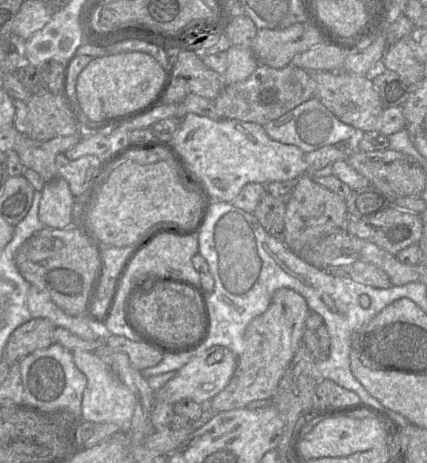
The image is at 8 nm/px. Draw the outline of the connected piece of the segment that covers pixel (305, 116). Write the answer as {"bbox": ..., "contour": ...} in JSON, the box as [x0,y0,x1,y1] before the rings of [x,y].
{"bbox":[264,96,356,153],"contour":[[[315,96],[280,118],[270,121],[264,125],[264,128],[271,139],[283,144],[295,145],[305,153],[340,141],[356,139],[356,129],[336,118]]]}

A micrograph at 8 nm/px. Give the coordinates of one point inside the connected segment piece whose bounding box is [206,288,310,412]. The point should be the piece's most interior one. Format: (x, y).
(271, 339)

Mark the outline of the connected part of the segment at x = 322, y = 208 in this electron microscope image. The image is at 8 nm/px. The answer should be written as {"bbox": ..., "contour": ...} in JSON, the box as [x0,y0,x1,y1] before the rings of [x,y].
{"bbox":[283,175,348,253],"contour":[[[302,175],[286,204],[283,241],[294,253],[311,239],[324,236],[345,227],[348,220],[346,201],[335,192],[313,181],[310,175]]]}

